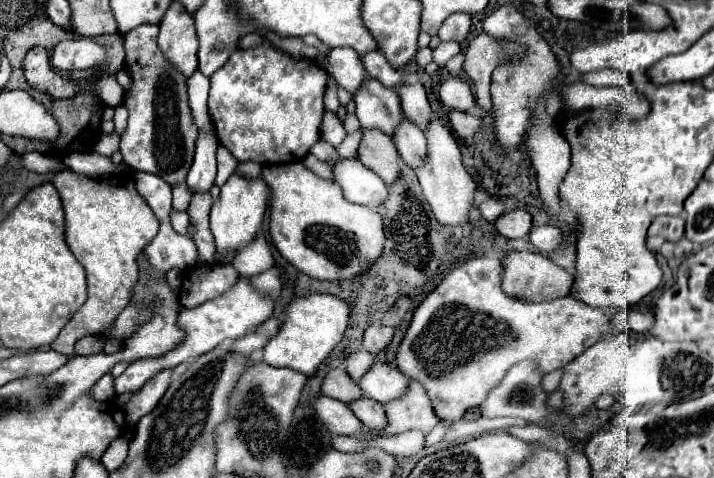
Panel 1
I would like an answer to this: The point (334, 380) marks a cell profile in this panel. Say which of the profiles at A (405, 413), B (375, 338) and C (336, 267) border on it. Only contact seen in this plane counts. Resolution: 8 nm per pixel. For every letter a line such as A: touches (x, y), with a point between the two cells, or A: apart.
A: apart
B: apart
C: apart

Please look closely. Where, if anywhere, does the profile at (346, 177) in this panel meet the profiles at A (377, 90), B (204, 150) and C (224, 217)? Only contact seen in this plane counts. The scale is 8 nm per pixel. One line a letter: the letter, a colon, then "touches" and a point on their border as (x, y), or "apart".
A: apart
B: apart
C: apart

